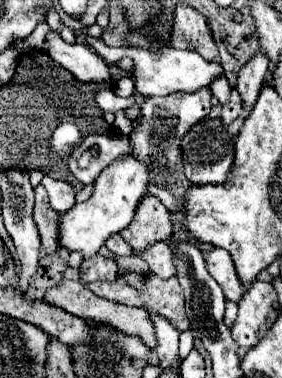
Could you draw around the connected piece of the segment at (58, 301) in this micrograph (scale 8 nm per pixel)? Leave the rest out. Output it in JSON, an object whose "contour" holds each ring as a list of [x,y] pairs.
{"contour":[[[63,280],[61,284],[49,288],[45,292],[45,298],[49,304],[53,306],[59,306],[63,310],[67,310],[69,314],[75,314],[83,320],[93,320],[93,322],[107,322],[115,328],[119,328],[121,332],[127,332],[127,334],[137,334],[143,338],[143,342],[149,346],[149,348],[155,348],[157,346],[157,340],[155,340],[155,330],[153,330],[153,322],[149,320],[149,314],[143,310],[143,308],[129,308],[129,306],[123,306],[123,304],[117,304],[117,302],[109,302],[109,300],[103,300],[99,296],[95,296],[85,284],[81,282],[75,282],[75,280]]]}

